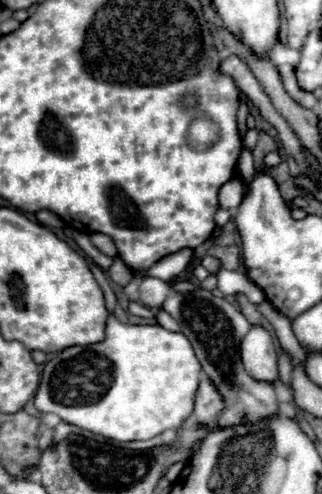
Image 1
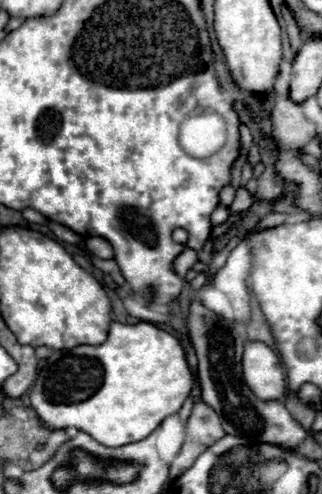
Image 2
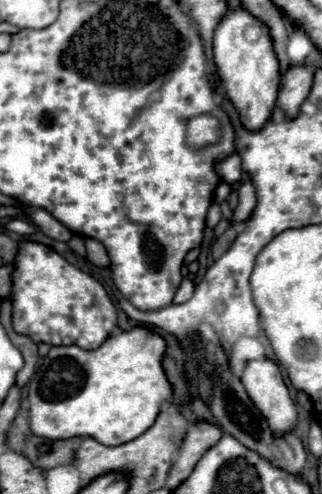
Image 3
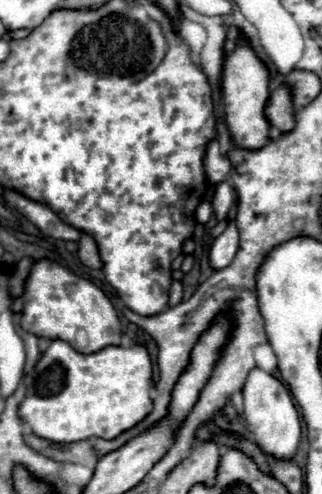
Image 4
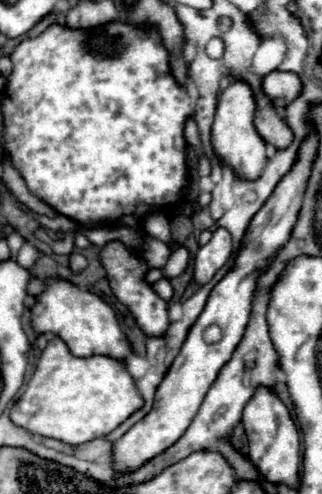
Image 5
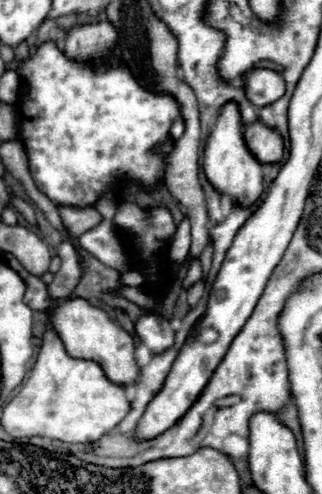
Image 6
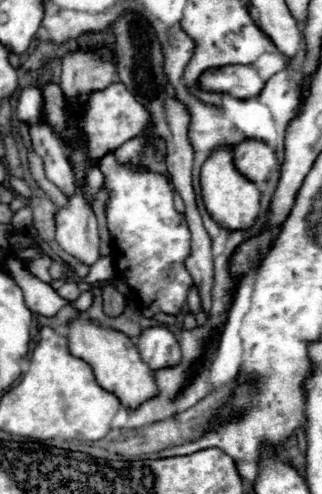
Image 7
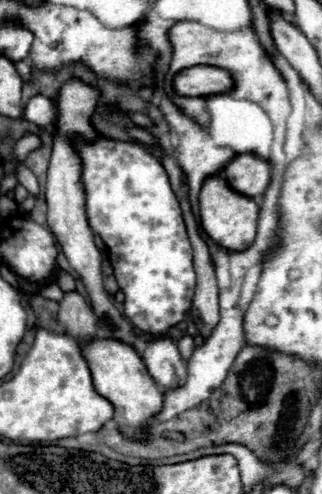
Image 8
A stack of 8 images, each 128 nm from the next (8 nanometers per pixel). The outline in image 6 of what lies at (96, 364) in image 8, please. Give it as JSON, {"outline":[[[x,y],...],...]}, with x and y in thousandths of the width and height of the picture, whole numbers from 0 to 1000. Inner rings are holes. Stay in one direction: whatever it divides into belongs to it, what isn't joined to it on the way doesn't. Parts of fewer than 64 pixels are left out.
{"outline":[[[211,603],[155,628],[155,652],[168,668],[180,672],[180,680],[193,684],[205,713],[224,725],[261,725],[261,729],[304,733],[323,745],[329,761],[373,781],[398,781],[429,765],[410,680],[373,660],[360,660],[317,623],[280,615],[261,603]]]}

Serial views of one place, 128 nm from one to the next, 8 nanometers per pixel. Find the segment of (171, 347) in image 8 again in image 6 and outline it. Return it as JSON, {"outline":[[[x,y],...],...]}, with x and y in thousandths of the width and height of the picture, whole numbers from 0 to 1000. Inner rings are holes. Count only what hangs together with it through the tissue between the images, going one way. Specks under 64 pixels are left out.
{"outline":[[[453,632],[429,644],[422,676],[478,717],[509,713],[509,704],[540,696],[540,668],[528,664],[528,652],[484,632]]]}

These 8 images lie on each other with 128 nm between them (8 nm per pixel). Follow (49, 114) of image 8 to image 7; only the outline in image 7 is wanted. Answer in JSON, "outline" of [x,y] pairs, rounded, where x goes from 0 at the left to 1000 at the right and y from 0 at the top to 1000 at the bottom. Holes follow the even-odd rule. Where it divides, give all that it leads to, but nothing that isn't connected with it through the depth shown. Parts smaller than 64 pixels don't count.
{"outline":[[[84,176],[56,192],[50,235],[106,239],[81,247],[124,247],[130,239],[130,184],[121,176]]]}

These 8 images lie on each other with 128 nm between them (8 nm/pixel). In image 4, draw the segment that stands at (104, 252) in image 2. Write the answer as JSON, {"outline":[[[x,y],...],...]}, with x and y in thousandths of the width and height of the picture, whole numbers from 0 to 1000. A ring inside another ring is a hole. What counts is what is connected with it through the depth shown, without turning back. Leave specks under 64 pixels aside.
{"outline":[[[255,472],[245,488],[242,520],[276,543],[317,543],[317,522],[304,514],[304,498],[280,474]]]}

